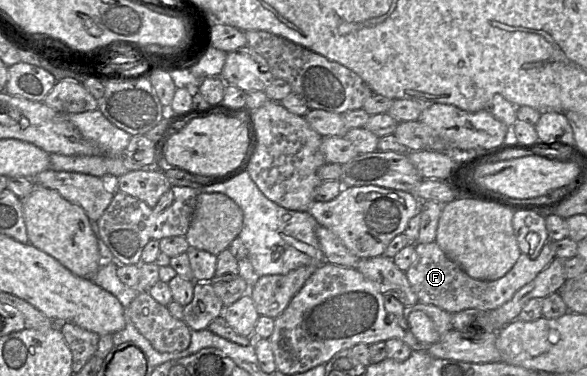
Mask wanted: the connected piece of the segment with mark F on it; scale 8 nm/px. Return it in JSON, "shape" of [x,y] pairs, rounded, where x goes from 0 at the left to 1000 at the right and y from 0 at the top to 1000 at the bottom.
{"shape":[[[739,641],[707,646],[705,689],[692,718],[693,745],[712,803],[739,811],[767,835],[792,822],[842,824],[867,801],[874,785],[903,753],[947,684],[940,641],[932,641],[911,689],[888,673],[874,710],[853,739],[819,747],[802,739],[770,694]]]}

